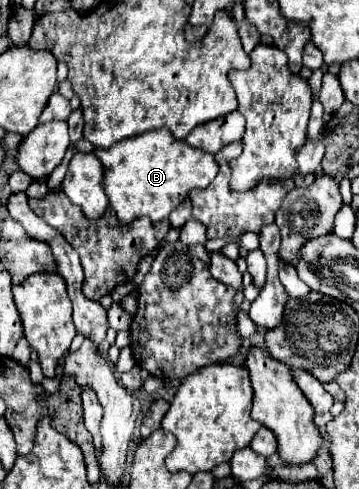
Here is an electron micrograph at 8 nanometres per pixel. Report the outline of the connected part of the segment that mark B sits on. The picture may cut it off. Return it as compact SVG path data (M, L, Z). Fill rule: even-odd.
M167 129L127 137L109 149L95 149L95 155L105 167L105 193L123 223L131 223L143 215L151 221L167 219L191 189L205 189L219 173L219 165L211 153L191 147L187 141L177 141Z

